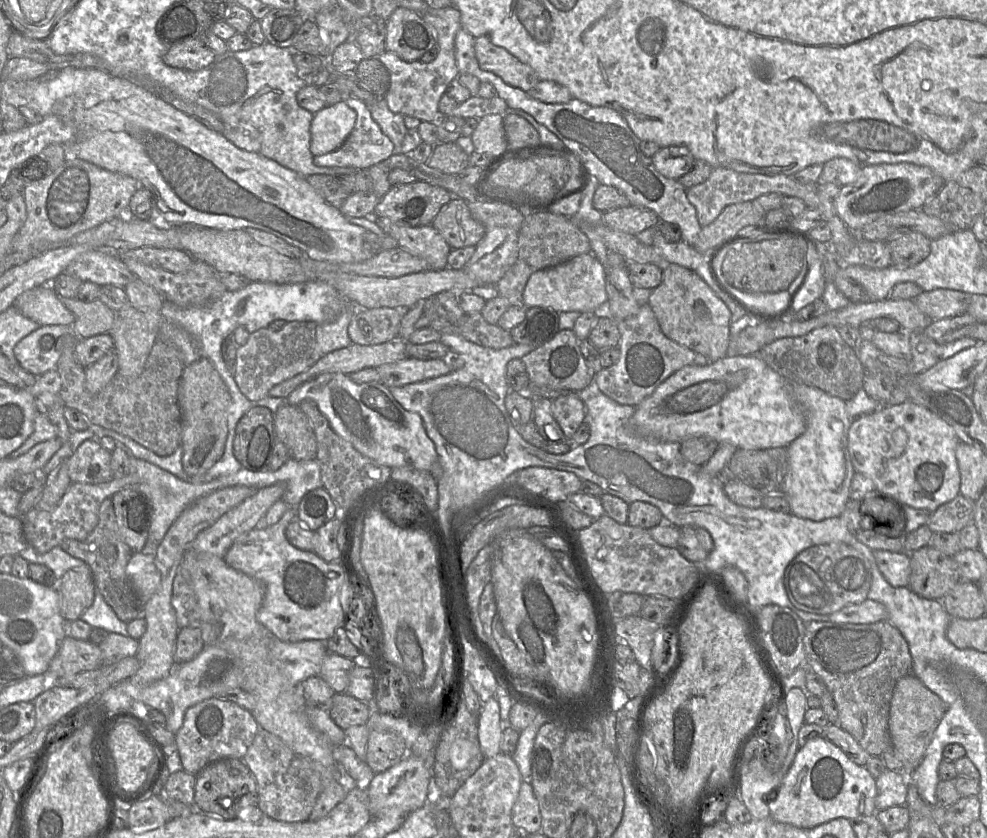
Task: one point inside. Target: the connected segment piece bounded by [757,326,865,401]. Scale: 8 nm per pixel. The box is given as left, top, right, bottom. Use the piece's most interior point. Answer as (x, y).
(820, 358)

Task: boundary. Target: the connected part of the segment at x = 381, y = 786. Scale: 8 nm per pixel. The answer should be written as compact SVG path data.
M408 754L388 770L374 774L367 787L371 812L384 816L407 815L421 808L427 802L431 791L432 780L429 769L420 758L412 754Z

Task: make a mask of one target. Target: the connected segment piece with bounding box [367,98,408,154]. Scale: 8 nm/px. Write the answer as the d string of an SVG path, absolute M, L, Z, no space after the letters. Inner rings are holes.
M377 98L374 104L367 107L383 134L393 143L393 154L401 154L403 139L408 131L404 125L404 116L390 111L384 98Z

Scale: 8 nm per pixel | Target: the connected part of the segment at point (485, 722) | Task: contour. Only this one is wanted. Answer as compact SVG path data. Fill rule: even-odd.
M495 697L482 704L478 716L478 739L484 758L500 753L503 731L500 724L500 706Z

